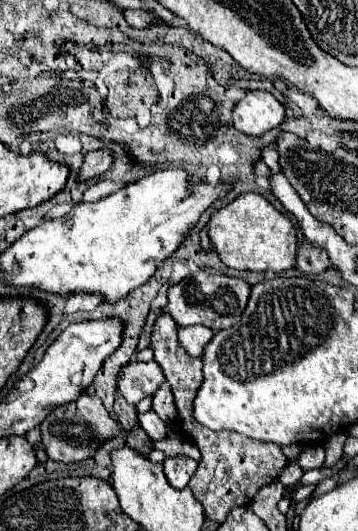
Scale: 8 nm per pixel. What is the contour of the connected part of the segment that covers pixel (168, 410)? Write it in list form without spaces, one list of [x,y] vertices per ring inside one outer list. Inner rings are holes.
[[[163,382],[161,388],[153,394],[153,410],[157,412],[157,416],[171,424],[171,422],[177,422],[175,418],[175,406],[173,406],[173,394],[171,394],[171,386],[169,382]]]

